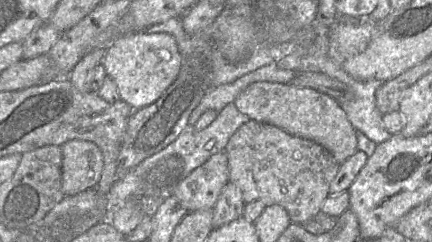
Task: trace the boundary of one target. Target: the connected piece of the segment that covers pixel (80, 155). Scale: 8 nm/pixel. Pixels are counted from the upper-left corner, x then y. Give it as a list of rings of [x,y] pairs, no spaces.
[[[70,140],[61,146],[61,151],[64,195],[73,196],[96,187],[104,167],[100,148],[90,141]]]

